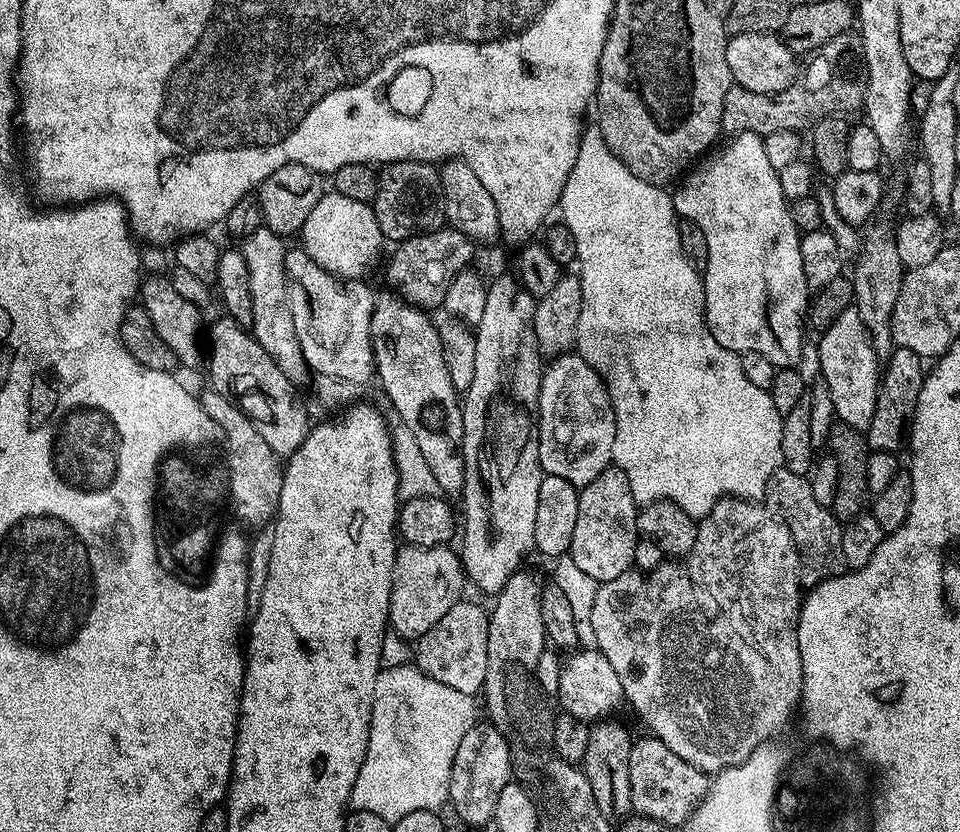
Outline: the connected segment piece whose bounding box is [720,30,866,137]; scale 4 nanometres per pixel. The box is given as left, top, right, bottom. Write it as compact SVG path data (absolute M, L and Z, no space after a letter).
M849 30L841 34L838 38L830 38L826 46L816 49L807 57L808 65L803 65L802 71L796 77L796 83L791 88L774 92L772 94L758 94L754 90L733 87L726 94L726 106L722 106L721 129L725 133L735 134L737 132L753 132L759 136L769 136L780 130L790 130L800 132L811 129L813 124L817 124L822 118L827 116L838 116L849 114L861 107L864 102L864 73L862 70L854 70L854 64L862 64L862 60L854 60L854 46L860 46L859 35L855 31Z

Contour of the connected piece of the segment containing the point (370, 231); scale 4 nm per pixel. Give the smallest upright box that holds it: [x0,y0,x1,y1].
[300,191,384,280]

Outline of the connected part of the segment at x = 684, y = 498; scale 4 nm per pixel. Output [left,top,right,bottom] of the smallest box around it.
[558,126,782,518]

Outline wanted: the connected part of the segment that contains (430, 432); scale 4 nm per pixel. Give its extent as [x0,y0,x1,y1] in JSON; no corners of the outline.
[370,290,464,493]

